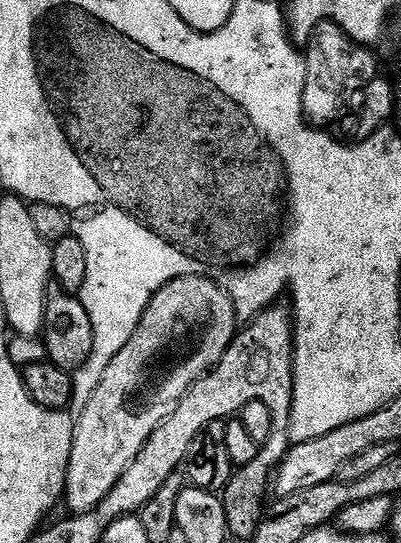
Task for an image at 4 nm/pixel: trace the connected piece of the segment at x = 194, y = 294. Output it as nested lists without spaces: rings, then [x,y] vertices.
[[[186,275],[169,281],[151,296],[133,337],[129,337],[125,349],[121,349],[121,353],[109,361],[109,369],[105,369],[101,385],[93,389],[93,397],[89,397],[89,401],[78,412],[65,488],[68,512],[93,511],[99,506],[109,489],[121,481],[121,473],[125,473],[137,453],[141,453],[145,441],[149,441],[152,433],[173,412],[180,410],[188,389],[218,365],[235,340],[236,330],[237,316],[233,301],[213,280],[203,275]]]

